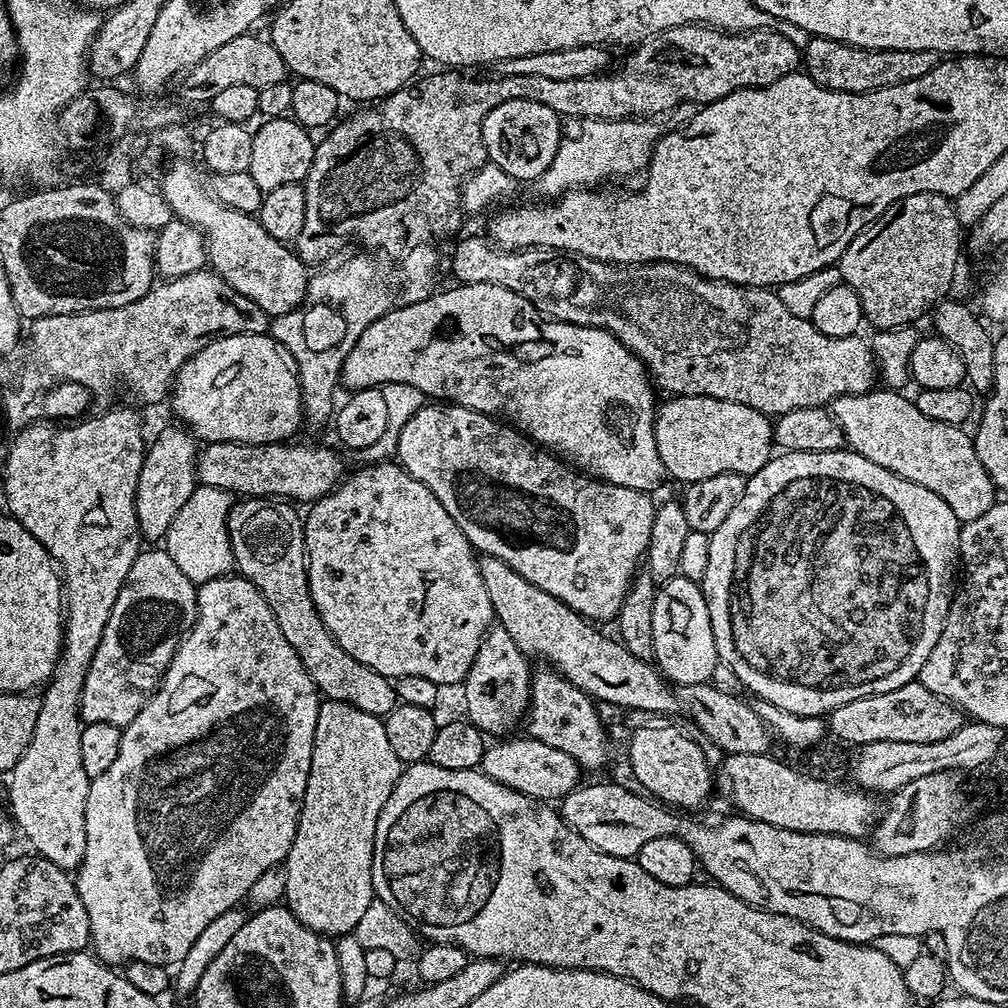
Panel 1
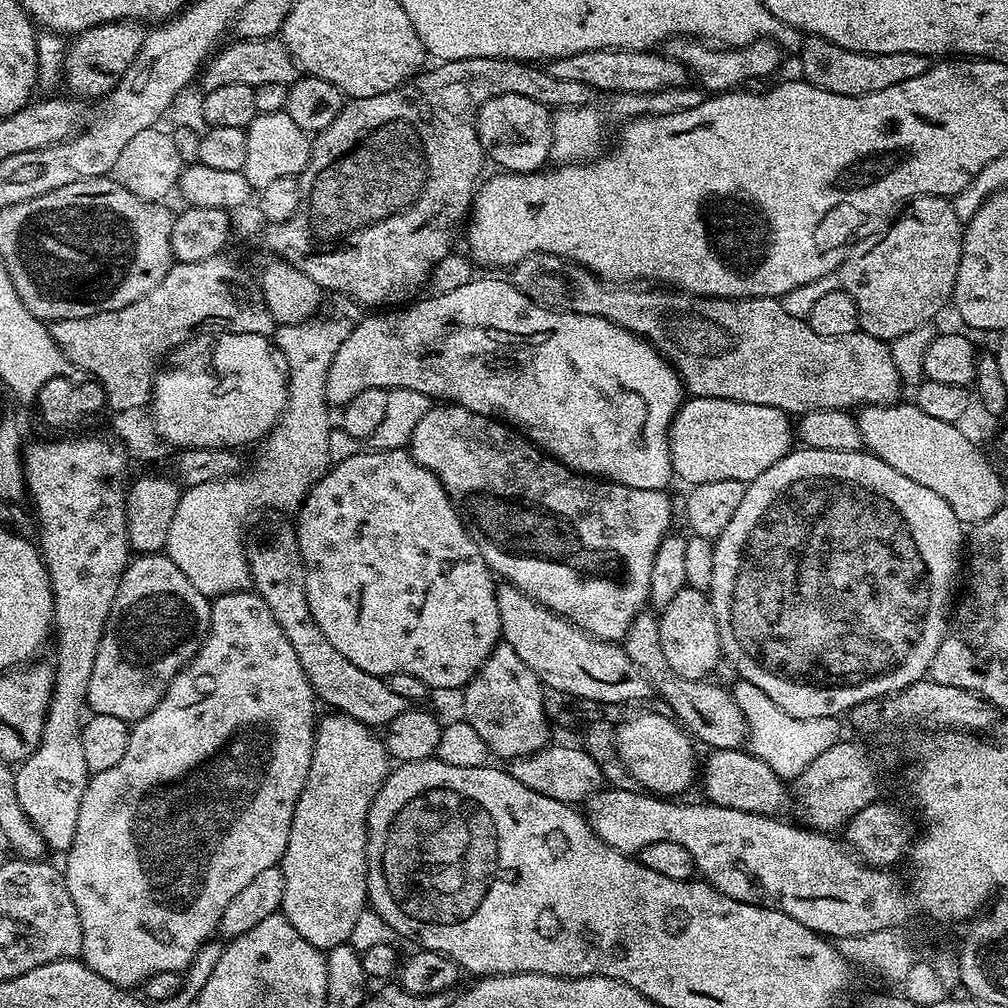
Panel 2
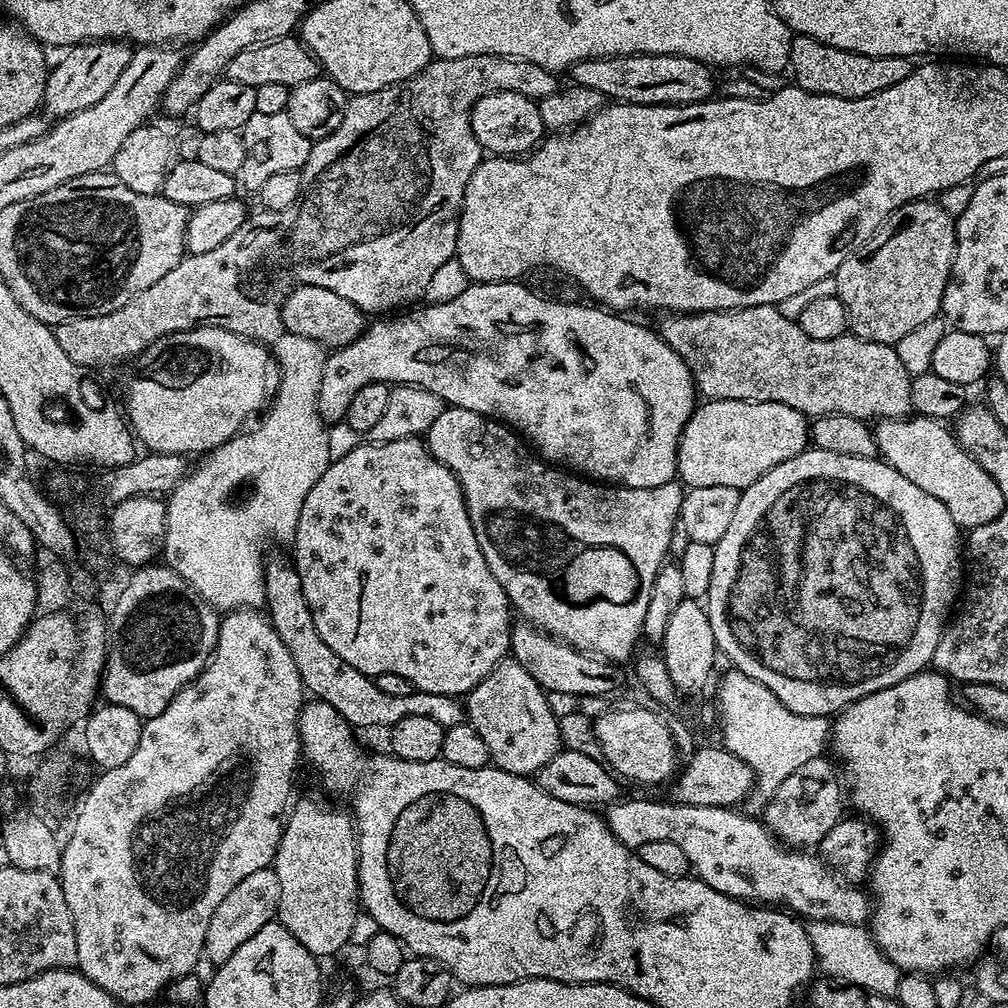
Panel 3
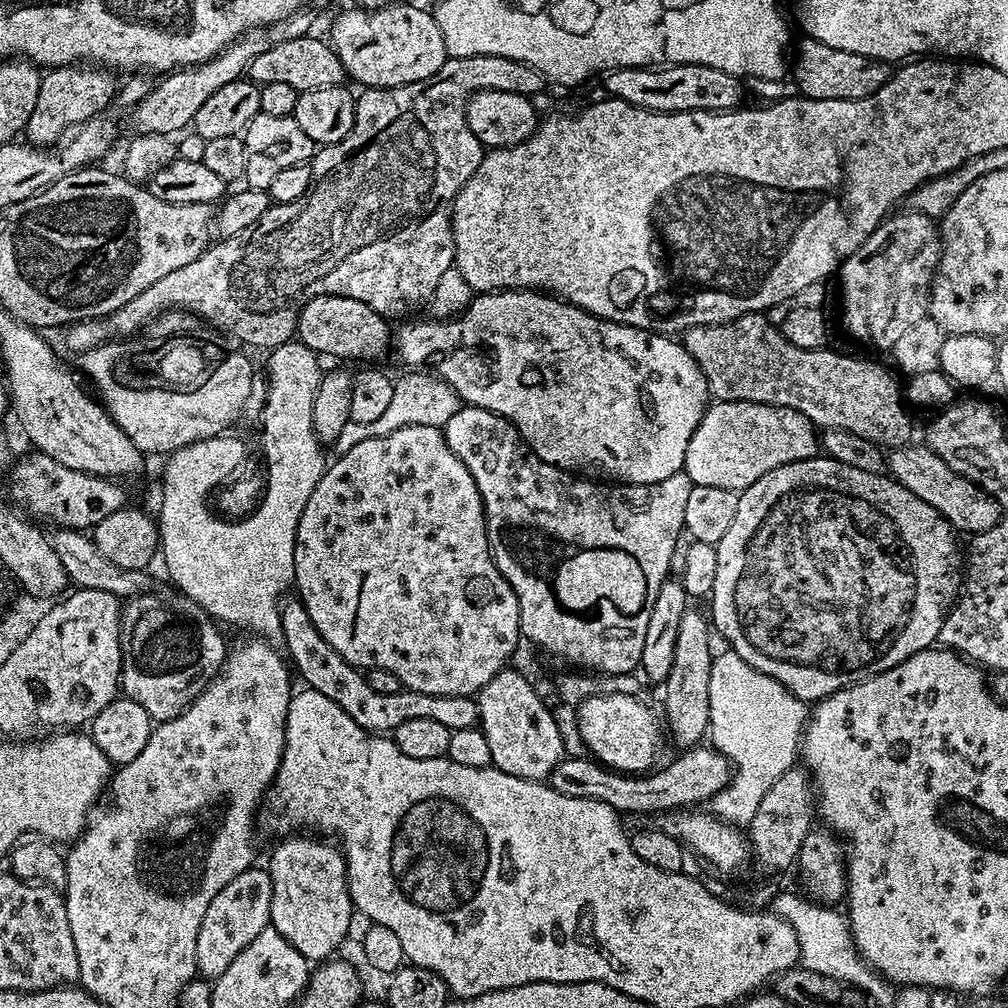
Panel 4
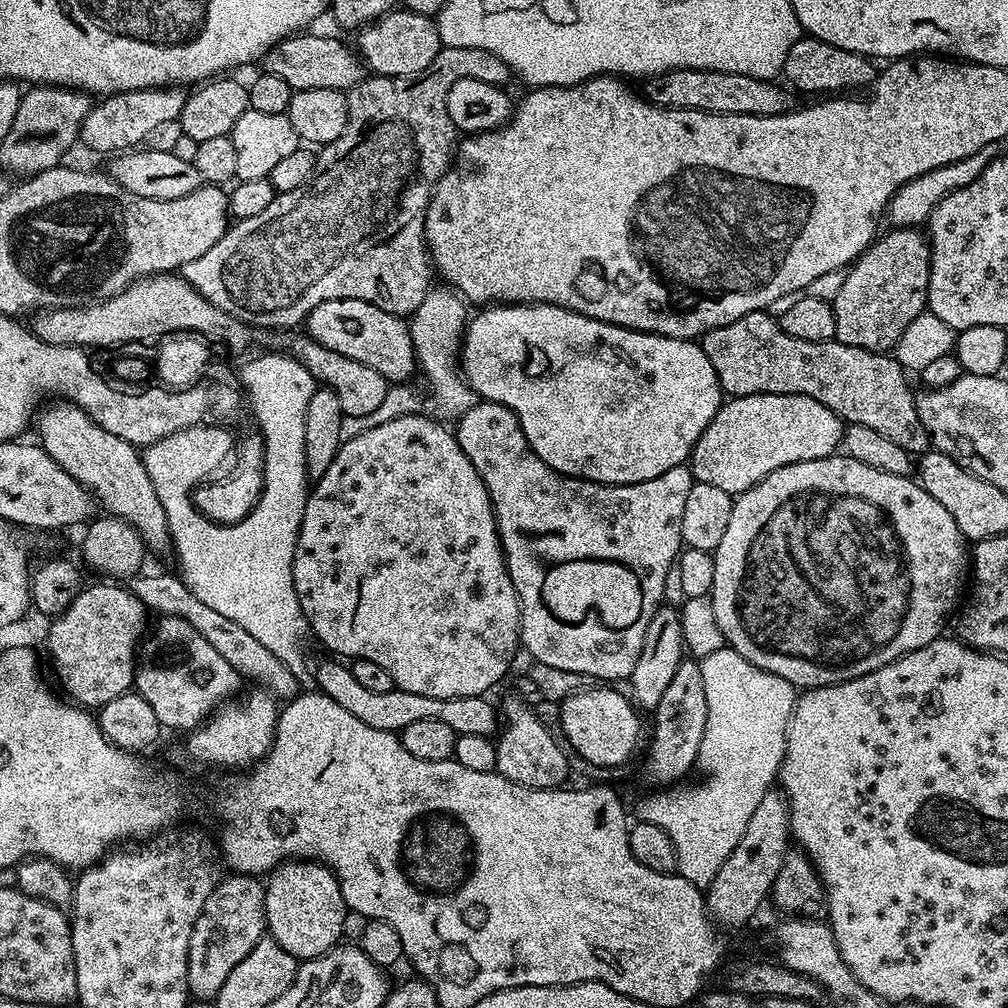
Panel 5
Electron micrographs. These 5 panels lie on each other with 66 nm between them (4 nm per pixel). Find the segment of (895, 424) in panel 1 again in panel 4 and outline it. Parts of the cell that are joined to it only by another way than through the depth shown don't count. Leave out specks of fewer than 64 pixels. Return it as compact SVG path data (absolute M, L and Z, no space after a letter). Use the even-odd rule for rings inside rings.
M935 447L904 448L896 456L895 479L905 484L910 491L934 506L957 533L975 534L990 530L998 523L1002 515L1002 505L995 495L984 488L979 488L972 480L959 476Z

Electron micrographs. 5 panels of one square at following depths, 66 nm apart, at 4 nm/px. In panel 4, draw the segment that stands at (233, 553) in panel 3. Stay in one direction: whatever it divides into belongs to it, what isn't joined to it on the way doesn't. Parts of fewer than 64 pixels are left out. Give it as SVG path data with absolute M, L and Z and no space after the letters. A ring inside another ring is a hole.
M289 342L271 349L269 356L272 357L268 360L268 401L264 404L264 434L262 434L268 463L269 485L260 515L256 515L254 520L254 536L226 542L224 546L226 552L216 552L222 548L216 544L218 540L198 540L194 536L188 536L188 508L195 499L211 494L211 487L217 483L222 467L221 437L211 436L185 448L179 448L167 457L168 465L164 468L164 481L162 481L164 489L162 516L172 520L172 544L163 545L162 560L164 556L173 582L180 587L177 589L183 595L191 596L193 602L203 608L209 616L217 621L225 620L228 624L241 624L242 627L249 628L252 631L249 633L255 634L259 639L277 642L276 640L285 639L282 615L282 597L285 595L283 592L287 588L291 589L296 579L294 546L298 522L302 518L302 510L306 510L306 502L310 502L310 494L314 494L314 486L318 486L322 478L326 459L324 460L325 449L314 434L310 418L310 406L314 402L314 394L318 390L318 382L322 375L322 368L316 365L317 353L299 342Z

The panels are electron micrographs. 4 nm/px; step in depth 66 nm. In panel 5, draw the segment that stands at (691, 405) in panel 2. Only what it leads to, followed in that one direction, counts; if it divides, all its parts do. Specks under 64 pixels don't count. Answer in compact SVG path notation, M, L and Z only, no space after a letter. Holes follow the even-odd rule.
M794 394L733 396L721 403L692 448L692 479L733 494L745 492L782 466L833 455L841 447L845 427L834 410L814 398Z

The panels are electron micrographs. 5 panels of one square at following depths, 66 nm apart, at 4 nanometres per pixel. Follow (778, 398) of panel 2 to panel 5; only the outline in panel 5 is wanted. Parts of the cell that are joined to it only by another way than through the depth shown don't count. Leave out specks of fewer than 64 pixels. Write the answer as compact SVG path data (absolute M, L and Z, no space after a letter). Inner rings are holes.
M764 310L751 312L738 318L738 322L730 322L726 326L704 333L702 347L706 358L710 358L710 366L714 366L721 393L729 397L794 394L814 398L814 402L822 402L822 406L834 410L834 414L841 420L848 424L870 426L870 430L878 430L878 434L890 438L890 442L898 442L902 450L913 454L929 451L928 432L922 426L922 418L918 418L916 396L908 389L909 377L896 359L882 352L846 346L837 339L806 342L802 338L790 338L780 328L779 319L772 317L771 320L768 315Z

